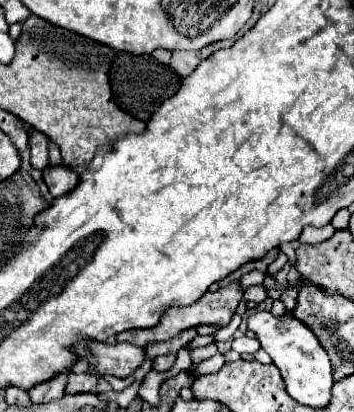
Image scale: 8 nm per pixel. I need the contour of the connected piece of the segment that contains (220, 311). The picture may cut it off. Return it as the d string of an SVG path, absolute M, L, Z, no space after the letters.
M232 282L230 286L226 288L220 288L216 292L206 292L200 300L196 300L192 306L184 306L184 308L170 308L162 314L160 322L156 324L156 328L148 328L148 330L126 330L122 334L116 336L116 342L130 342L130 344L136 344L136 346L148 346L152 342L164 342L164 340L170 340L174 338L180 330L186 330L186 328L194 328L194 326L200 326L200 324L220 324L220 326L228 326L236 308L238 308L238 302L242 300L242 290L240 290L240 282Z

